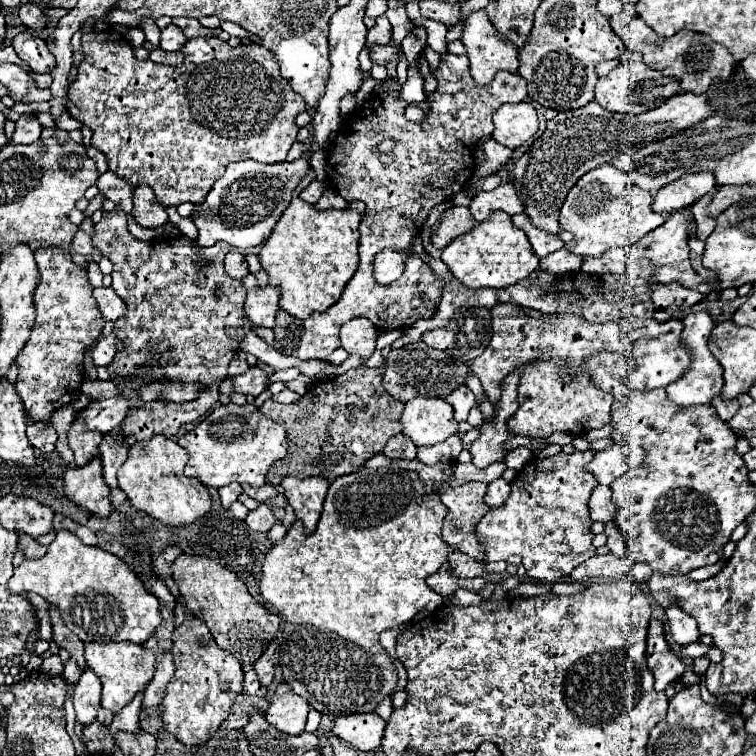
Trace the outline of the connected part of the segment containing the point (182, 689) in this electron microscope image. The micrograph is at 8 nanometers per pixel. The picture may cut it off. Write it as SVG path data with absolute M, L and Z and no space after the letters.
M191 618L175 628L173 660L175 676L167 684L167 692L161 702L161 716L165 728L185 744L203 744L227 718L231 704L243 690L241 662L215 644L205 622L199 618Z

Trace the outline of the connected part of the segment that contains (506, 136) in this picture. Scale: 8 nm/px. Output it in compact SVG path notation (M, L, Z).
M529 102L503 104L493 114L493 122L493 138L511 150L525 144L537 132L537 112Z

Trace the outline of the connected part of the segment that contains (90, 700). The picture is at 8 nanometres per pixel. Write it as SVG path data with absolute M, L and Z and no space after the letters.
M91 668L83 672L79 682L75 684L75 712L77 712L77 722L81 726L89 726L97 718L99 710L99 698L101 698L101 682L95 676Z

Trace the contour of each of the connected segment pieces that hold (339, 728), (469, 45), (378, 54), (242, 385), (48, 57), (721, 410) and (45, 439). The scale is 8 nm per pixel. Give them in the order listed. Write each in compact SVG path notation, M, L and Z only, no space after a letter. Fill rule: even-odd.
M375 712L369 714L351 714L335 720L333 734L349 742L357 750L375 750L381 744L385 720Z
M477 10L473 14L469 14L467 18L463 18L463 36L461 42L467 48L467 58L471 64L471 76L475 80L475 84L483 86L487 82L491 82L491 78L495 76L497 70L507 70L507 72L517 72L519 68L519 60L517 60L517 48L511 40L507 40L489 20L485 10Z
M385 44L385 46L371 46L371 58L377 62L377 64L383 64L387 68L387 76L395 76L395 64L397 64L397 54L399 54L399 48L391 46L391 44Z
M251 366L245 374L235 376L235 392L241 394L257 396L263 390L267 390L267 386L269 386L269 374L259 366Z
M23 32L23 34L17 34L11 44L13 44L15 52L19 54L19 58L29 66L31 72L43 74L43 72L51 72L55 68L55 58L49 52L45 40Z
M717 396L711 404L715 406L715 410L717 410L717 414L719 414L721 420L731 420L737 414L737 410L741 408L737 398L735 400L723 400L721 396Z
M29 424L27 438L35 450L51 452L55 448L57 434L55 434L55 428L51 424Z

